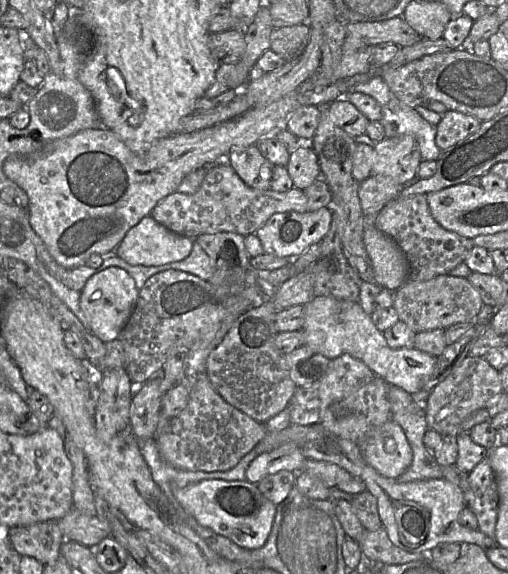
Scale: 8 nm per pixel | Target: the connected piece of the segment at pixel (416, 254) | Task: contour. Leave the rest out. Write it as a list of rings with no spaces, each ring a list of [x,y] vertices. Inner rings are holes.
[[[427,194],[397,197],[377,215],[376,228],[390,237],[406,255],[410,271],[408,281],[427,281],[438,275],[447,275],[465,261],[474,247],[473,240],[448,231],[432,217]]]

